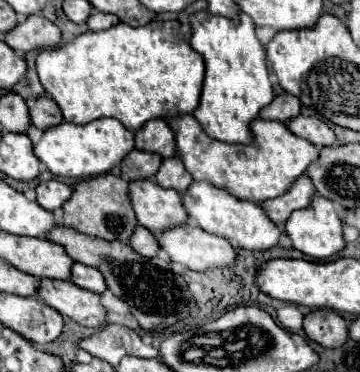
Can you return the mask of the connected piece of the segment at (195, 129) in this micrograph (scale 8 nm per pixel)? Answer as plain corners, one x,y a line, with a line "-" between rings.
178,114
166,118
168,126
176,136
176,154
184,162
184,168
194,180
208,180
218,188
228,190
240,200
260,204
276,198
288,190
288,186
306,172
308,164
316,160
318,148
304,138
294,136
288,128
276,120
256,118
250,124
252,144
224,144
210,138
192,114

